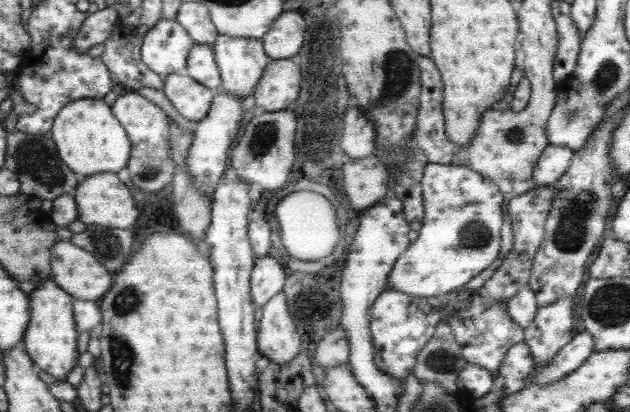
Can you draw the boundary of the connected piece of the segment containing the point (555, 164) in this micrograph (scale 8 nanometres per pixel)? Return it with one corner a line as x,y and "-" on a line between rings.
550,145
538,158
534,167
535,188
552,186
570,166
573,153
566,148

